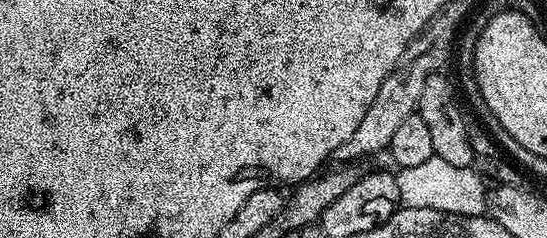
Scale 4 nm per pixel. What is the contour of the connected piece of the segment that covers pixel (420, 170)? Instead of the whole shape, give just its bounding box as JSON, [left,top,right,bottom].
[395,157,489,216]

